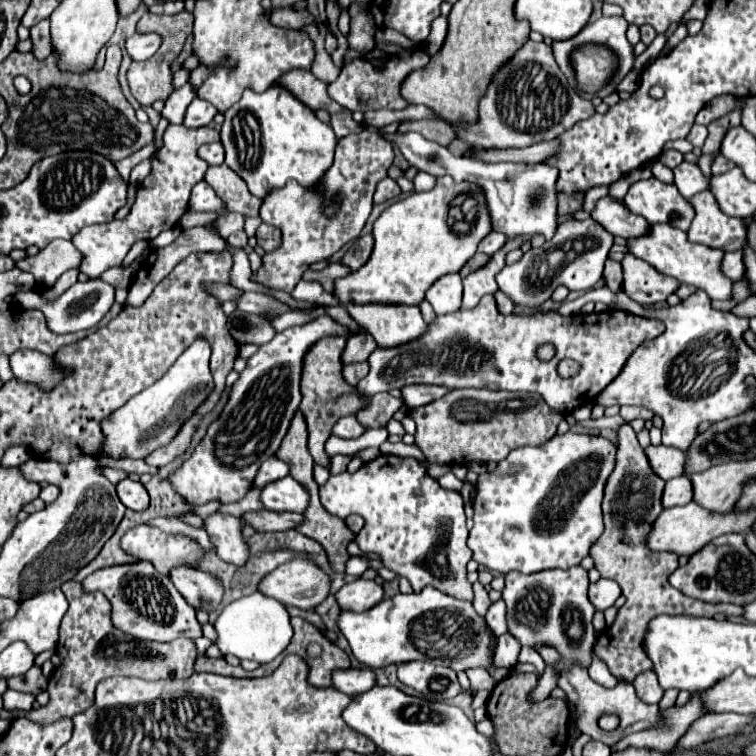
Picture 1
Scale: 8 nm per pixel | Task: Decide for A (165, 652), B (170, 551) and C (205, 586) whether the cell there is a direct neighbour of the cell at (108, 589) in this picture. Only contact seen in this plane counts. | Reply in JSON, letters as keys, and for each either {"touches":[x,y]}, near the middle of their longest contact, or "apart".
{"A":{"touches":[127,633]},"B":{"touches":[152,565]},"C":{"touches":[180,592]}}

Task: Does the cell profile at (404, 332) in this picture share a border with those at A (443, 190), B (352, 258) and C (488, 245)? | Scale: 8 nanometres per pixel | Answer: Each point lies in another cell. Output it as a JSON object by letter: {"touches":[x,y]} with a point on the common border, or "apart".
{"A":{"touches":[381,302]},"B":"apart","C":"apart"}

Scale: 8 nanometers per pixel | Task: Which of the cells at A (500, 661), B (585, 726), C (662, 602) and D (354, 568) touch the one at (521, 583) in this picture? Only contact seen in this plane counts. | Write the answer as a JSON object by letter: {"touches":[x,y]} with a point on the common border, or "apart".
{"A":{"touches":[515,638]},"B":{"touches":[569,669]},"C":{"touches":[595,642]},"D":"apart"}

